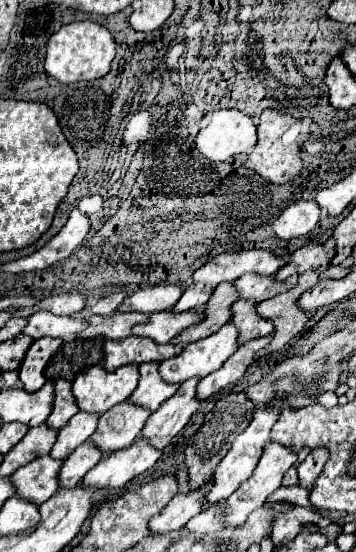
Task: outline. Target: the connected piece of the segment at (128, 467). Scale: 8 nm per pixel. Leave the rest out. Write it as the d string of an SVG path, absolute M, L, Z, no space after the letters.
M137 440L133 446L129 446L129 450L117 450L117 454L103 456L99 464L83 476L79 486L97 490L123 488L129 480L149 470L159 460L159 456L161 452L153 450L149 442Z

